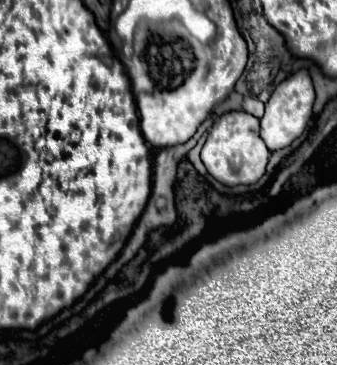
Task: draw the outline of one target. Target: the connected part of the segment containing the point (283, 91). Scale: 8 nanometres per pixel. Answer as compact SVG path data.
M300 69L292 77L284 79L272 91L272 95L266 103L266 113L260 119L260 137L264 139L266 147L270 151L278 151L278 149L288 147L294 139L298 139L302 135L302 131L306 129L308 119L312 117L312 105L314 105L314 87L312 87L312 79L306 69Z

